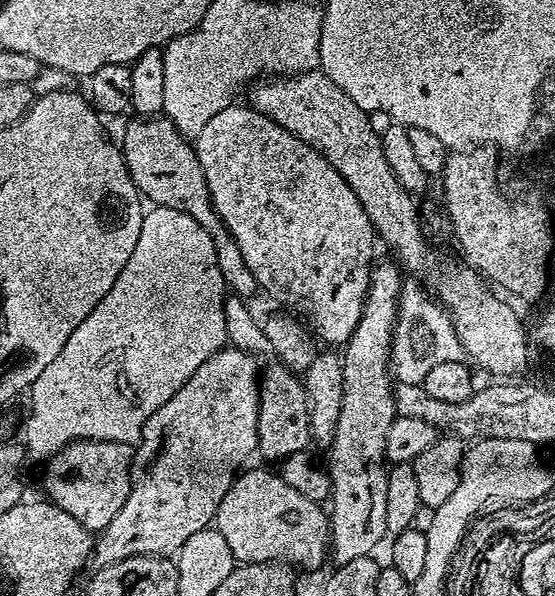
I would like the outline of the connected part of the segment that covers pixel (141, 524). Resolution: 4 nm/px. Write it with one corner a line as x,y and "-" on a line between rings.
224,345
217,353
213,353
213,357
209,357
209,361
205,361
205,365
201,365
193,377
189,377
189,381
185,381
185,385
181,385
181,389
169,398
165,405
161,405
159,409
147,421
145,421
143,432
137,442
137,446
133,451
133,462
131,464
131,488
129,489
129,497
125,497
125,505
121,505
121,509
117,509
117,517
113,517
113,521
109,521
109,525
105,525
105,529
98,532
97,538
93,543
93,550
90,562
96,568
105,565
113,565
117,561
125,561
125,557
137,557
138,555
162,555
164,557
174,556
181,549
181,545
185,545
185,541
189,541
189,537
193,537
193,533
201,533
201,529
212,526
215,522
215,514
219,508
221,497
225,497
225,493
231,487
232,481
236,475
240,474
243,462
252,454
256,454
259,438
257,437
257,417
259,416
259,380
261,378
261,363
258,363
256,356
249,351
239,351
230,345

